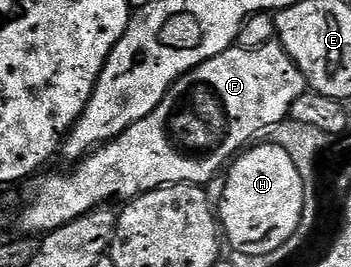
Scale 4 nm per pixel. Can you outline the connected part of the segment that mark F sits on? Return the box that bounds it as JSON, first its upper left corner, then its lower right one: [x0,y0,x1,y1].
[18,41,307,236]

